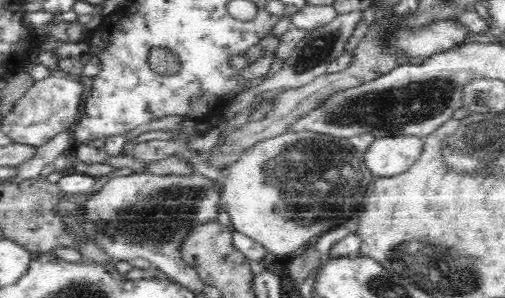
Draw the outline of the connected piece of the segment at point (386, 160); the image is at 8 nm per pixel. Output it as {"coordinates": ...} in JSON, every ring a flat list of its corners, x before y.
{"coordinates":[[416,137,374,139,364,153,364,166,373,178,397,177,405,173,422,150]]}

